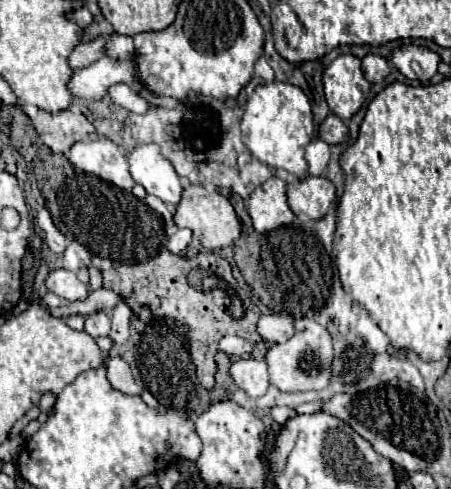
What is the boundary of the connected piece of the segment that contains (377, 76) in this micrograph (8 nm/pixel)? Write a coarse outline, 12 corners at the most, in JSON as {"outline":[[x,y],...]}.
{"outline":[[377,54],[363,58],[363,74],[375,84],[391,72],[387,60]]}

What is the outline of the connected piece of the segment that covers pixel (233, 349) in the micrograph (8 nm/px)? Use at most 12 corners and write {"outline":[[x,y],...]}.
{"outline":[[223,336],[219,350],[229,356],[251,352],[251,344],[239,336]]}

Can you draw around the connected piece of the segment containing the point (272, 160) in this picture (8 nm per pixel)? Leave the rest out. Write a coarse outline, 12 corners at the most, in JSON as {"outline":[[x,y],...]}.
{"outline":[[289,82],[255,88],[241,120],[251,154],[309,174],[309,98]]}

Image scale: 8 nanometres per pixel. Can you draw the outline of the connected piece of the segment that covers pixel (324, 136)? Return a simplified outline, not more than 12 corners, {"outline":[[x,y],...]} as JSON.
{"outline":[[329,114],[319,126],[319,138],[341,144],[349,128],[339,116]]}

